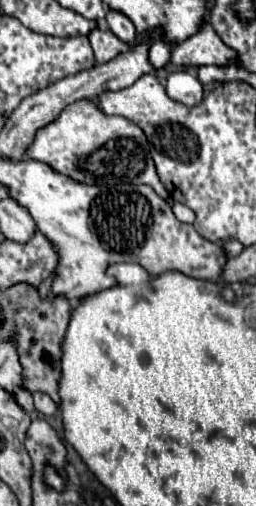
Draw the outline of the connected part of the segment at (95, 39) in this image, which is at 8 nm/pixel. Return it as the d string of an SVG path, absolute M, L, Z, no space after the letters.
M94 29L90 35L88 35L90 43L92 43L92 49L94 49L94 55L96 55L96 61L98 63L108 63L110 59L114 59L118 53L122 51L128 51L128 43L120 41L112 31L108 29Z

